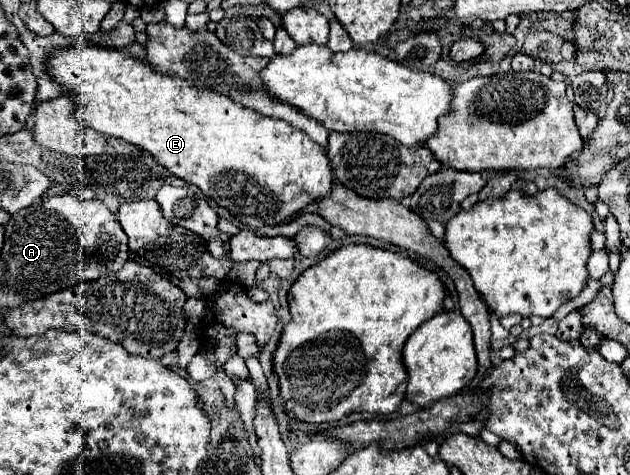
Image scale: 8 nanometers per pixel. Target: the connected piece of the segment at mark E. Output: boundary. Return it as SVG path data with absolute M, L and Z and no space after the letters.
M79 41L71 49L63 51L65 53L55 53L55 57L47 63L51 77L73 89L79 115L87 121L87 125L91 125L91 129L125 139L151 153L163 167L169 169L169 173L199 187L217 205L237 217L239 223L259 229L261 225L289 221L291 215L331 191L333 173L325 149L319 149L307 135L289 123L263 117L215 91L197 91L189 81L161 75L153 71L149 63L129 57L125 51L91 45L87 41Z

